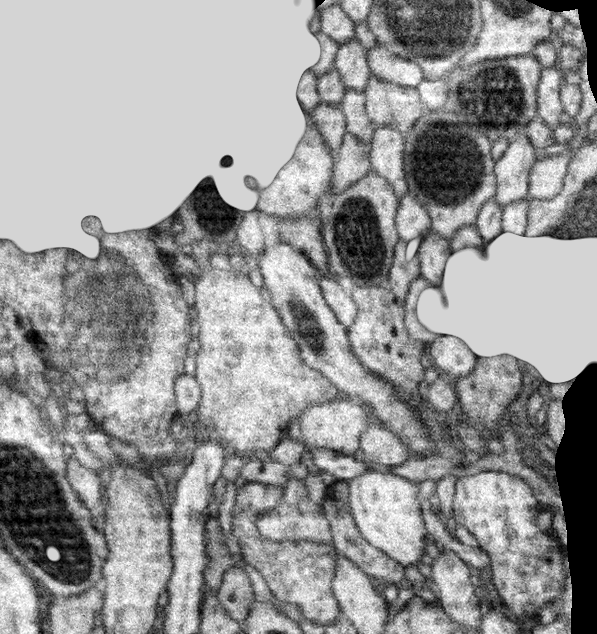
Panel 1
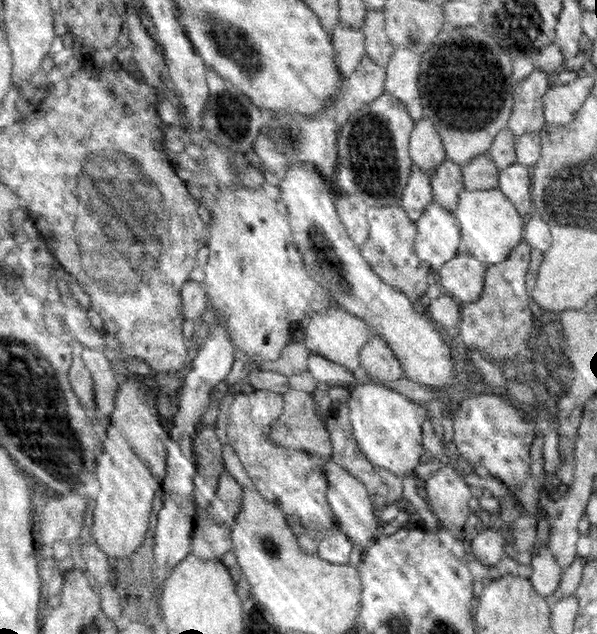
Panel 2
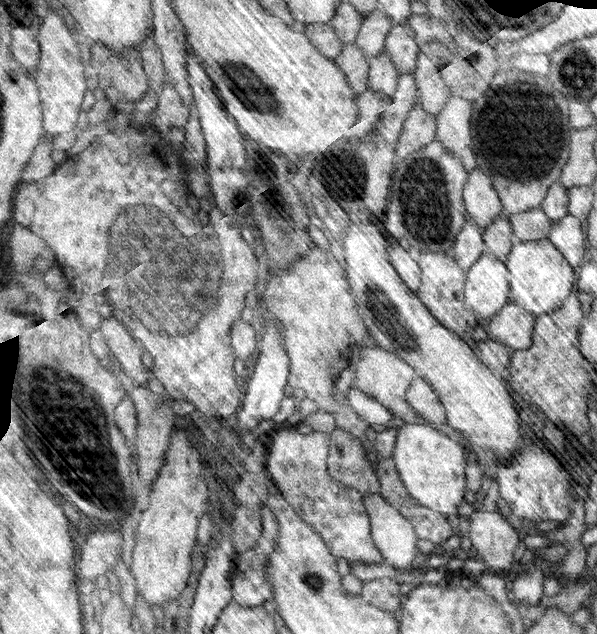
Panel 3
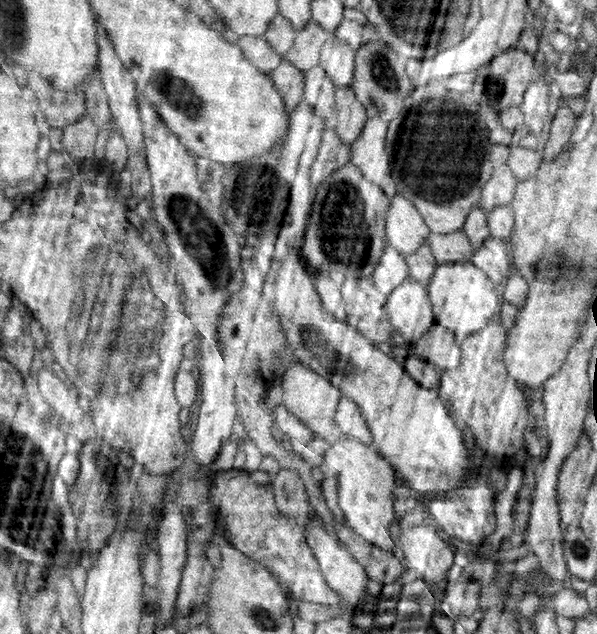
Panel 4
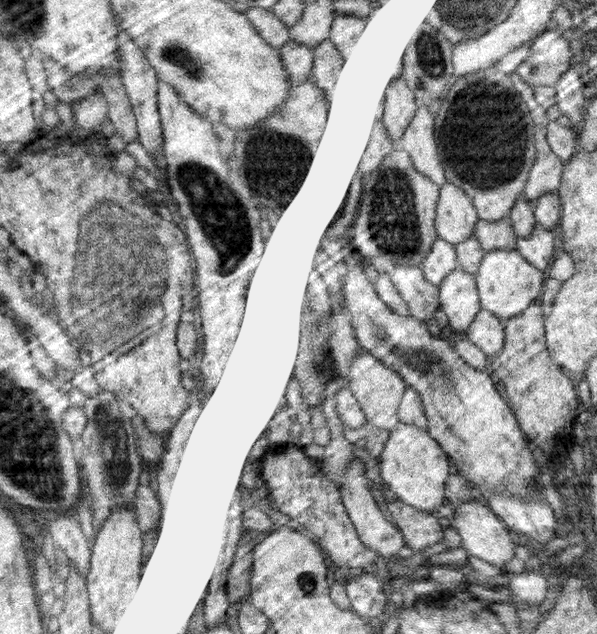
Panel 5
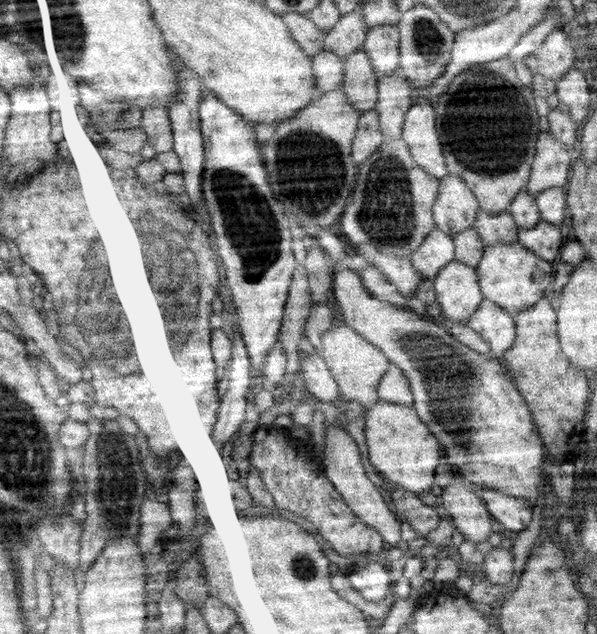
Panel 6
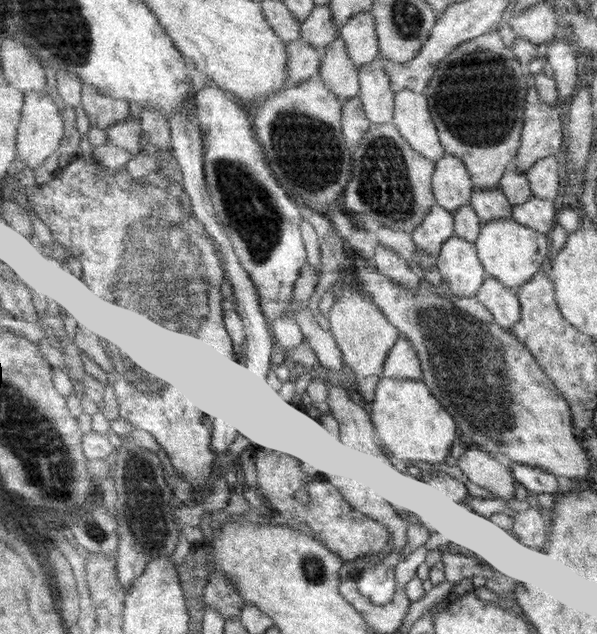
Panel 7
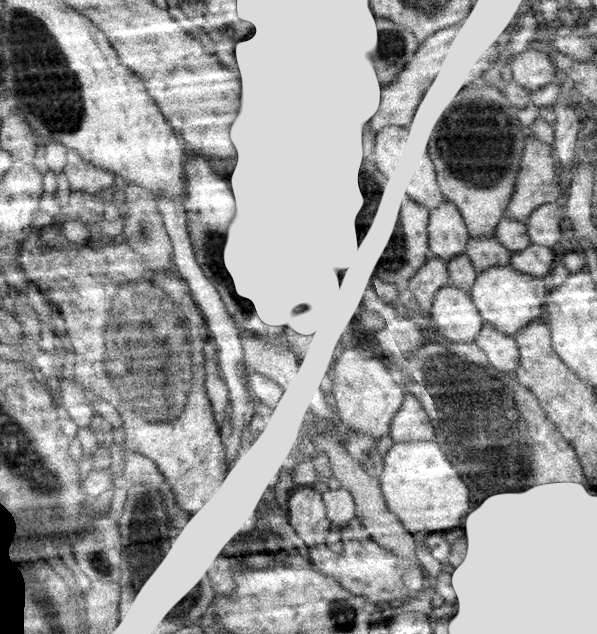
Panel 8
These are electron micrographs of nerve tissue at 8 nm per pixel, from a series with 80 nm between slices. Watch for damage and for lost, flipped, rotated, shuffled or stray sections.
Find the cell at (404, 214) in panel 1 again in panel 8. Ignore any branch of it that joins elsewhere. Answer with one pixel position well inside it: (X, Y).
(449, 237)

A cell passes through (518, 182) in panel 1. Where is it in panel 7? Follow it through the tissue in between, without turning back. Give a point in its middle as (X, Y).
(543, 137)

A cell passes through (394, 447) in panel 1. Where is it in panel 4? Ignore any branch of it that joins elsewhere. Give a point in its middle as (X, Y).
(351, 419)

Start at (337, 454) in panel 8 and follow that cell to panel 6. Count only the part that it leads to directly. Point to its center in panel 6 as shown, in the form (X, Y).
(343, 463)

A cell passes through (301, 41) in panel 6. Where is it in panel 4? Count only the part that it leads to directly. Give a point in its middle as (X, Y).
(257, 48)

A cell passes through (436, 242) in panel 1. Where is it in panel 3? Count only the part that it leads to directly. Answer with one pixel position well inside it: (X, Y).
(500, 238)

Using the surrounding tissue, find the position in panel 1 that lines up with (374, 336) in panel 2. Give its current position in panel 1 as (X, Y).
(368, 419)

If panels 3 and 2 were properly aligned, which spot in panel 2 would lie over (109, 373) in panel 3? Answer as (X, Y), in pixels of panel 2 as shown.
(58, 337)

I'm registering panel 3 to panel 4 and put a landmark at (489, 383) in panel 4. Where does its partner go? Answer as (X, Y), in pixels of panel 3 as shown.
(560, 367)

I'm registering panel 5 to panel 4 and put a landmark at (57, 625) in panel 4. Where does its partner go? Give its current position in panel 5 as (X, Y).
(70, 581)

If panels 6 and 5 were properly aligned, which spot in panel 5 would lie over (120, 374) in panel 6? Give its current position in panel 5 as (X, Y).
(114, 359)

